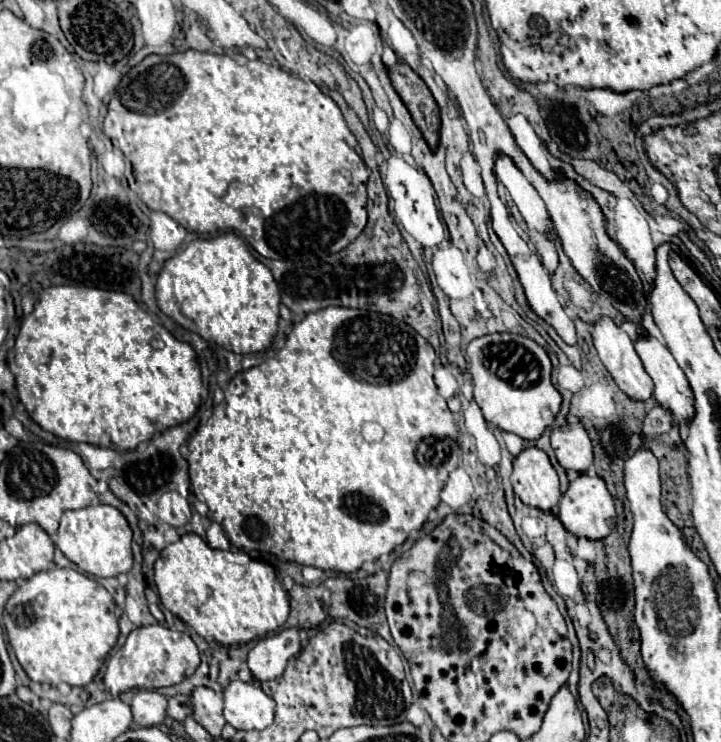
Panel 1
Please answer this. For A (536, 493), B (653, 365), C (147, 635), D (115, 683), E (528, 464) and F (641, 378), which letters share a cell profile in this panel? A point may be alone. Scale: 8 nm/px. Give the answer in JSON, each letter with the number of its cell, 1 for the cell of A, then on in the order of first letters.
{"A":1,"B":2,"C":3,"D":3,"E":1,"F":4}

